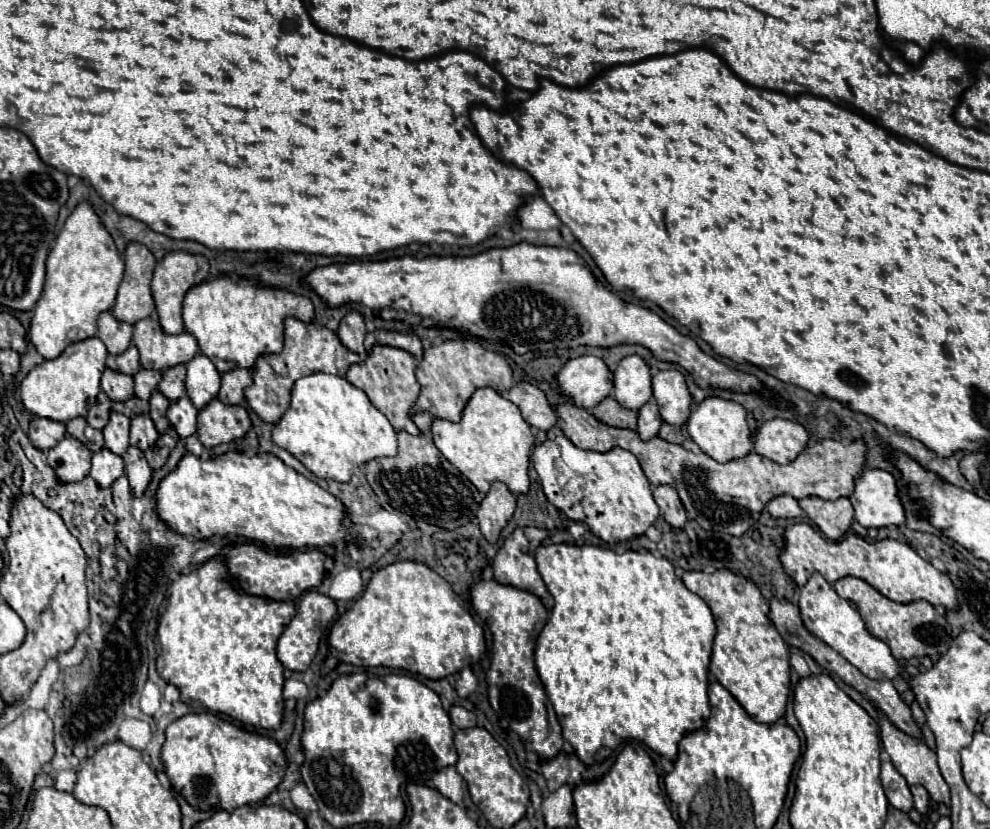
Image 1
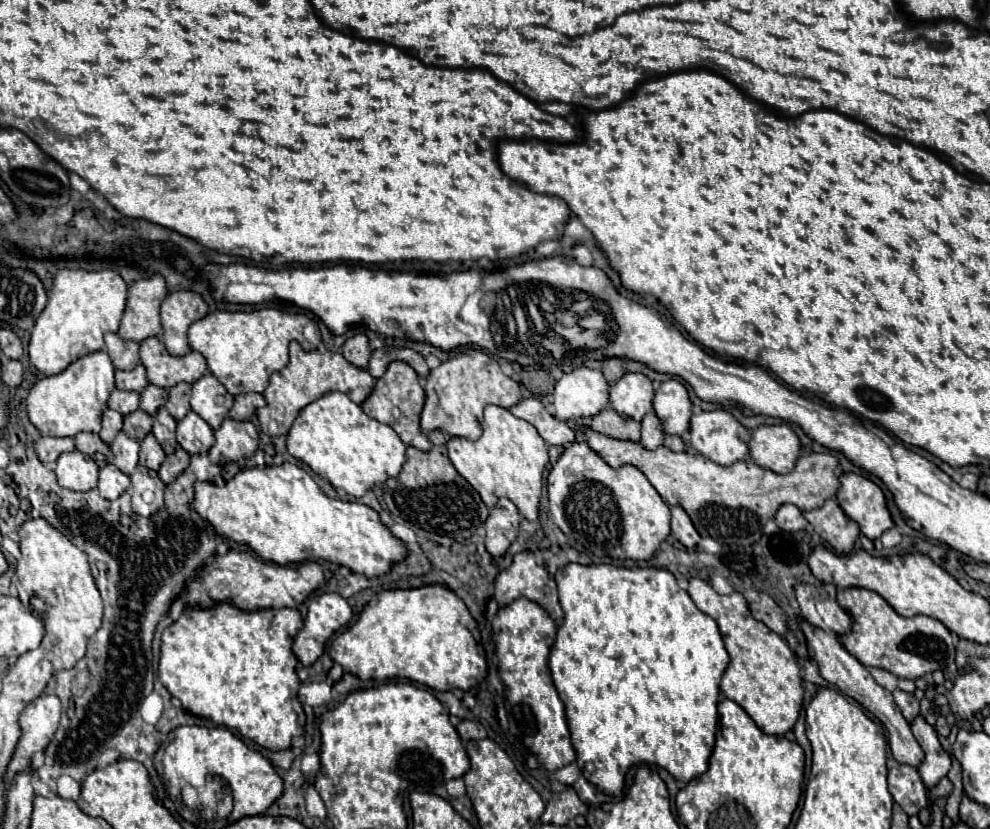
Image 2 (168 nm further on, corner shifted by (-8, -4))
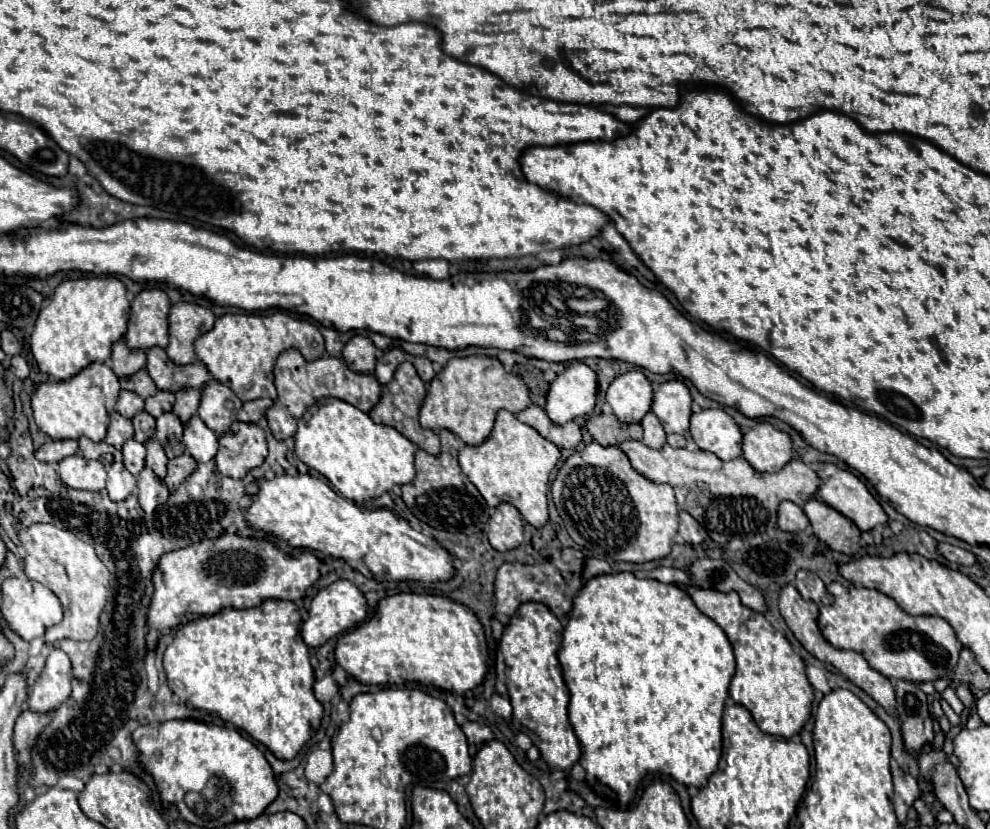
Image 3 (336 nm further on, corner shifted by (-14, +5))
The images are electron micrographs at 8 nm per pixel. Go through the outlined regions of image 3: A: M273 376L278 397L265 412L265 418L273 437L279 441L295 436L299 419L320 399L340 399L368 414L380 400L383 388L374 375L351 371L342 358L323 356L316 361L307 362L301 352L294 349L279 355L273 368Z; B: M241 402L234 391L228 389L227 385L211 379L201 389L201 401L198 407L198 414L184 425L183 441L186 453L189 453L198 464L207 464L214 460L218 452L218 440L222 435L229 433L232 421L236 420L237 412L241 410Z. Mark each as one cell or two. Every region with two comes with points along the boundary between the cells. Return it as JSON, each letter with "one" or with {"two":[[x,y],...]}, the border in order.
{"A":"one","B":{"two":[[198,414],[202,421],[220,437]]}}

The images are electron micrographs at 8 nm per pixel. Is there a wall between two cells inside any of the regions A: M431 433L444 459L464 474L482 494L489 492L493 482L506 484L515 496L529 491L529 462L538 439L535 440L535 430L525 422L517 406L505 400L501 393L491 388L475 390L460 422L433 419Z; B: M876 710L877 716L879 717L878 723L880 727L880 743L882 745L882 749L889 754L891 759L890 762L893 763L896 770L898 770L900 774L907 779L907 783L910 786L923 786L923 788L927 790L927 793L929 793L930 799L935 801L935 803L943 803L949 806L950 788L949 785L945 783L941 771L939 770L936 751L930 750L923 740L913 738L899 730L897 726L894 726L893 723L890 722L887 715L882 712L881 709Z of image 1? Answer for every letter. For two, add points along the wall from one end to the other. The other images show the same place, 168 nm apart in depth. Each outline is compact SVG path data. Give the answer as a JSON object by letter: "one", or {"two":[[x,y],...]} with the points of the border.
{"A":"one","B":"one"}

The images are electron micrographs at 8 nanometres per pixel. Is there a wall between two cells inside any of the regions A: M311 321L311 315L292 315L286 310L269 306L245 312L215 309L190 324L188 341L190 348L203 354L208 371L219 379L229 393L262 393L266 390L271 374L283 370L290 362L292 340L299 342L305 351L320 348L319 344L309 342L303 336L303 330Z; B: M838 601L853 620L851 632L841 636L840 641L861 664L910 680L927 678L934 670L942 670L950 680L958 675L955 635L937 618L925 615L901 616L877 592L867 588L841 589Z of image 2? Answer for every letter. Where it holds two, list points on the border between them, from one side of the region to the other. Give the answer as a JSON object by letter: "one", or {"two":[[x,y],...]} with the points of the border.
{"A":"one","B":"one"}

